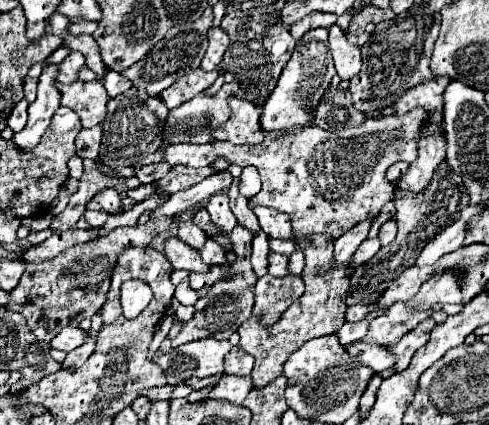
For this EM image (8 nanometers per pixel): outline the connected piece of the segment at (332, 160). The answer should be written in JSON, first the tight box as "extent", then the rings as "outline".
{"extent":[166,108,430,276],"outline":[[[414,108],[406,112],[406,116],[388,116],[382,120],[366,118],[360,126],[340,132],[310,126],[278,140],[266,138],[262,144],[254,146],[234,146],[214,140],[208,144],[172,144],[166,154],[170,166],[184,164],[200,168],[212,164],[218,156],[238,166],[256,166],[262,178],[262,190],[250,198],[250,204],[268,206],[290,216],[298,250],[290,256],[288,270],[290,274],[302,276],[302,252],[306,244],[310,244],[310,236],[326,234],[338,240],[338,236],[346,234],[354,224],[378,218],[394,194],[394,186],[386,180],[386,170],[398,160],[416,160],[418,136],[422,136],[422,124],[426,124],[426,120],[430,120],[430,112]]]}

